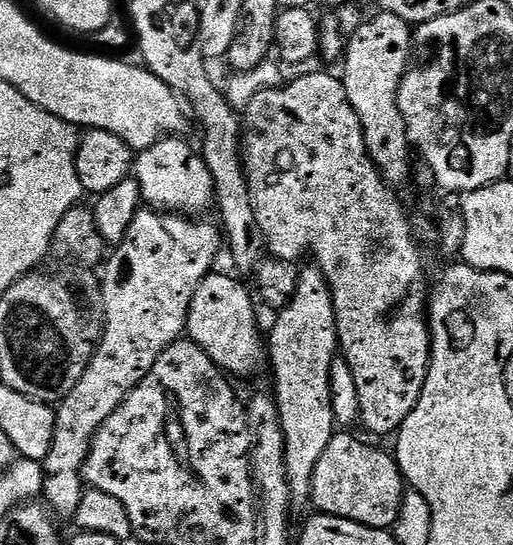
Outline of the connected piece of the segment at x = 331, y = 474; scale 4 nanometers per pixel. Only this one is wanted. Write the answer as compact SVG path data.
M334 433L331 445L319 457L315 477L311 477L312 506L322 515L343 517L368 527L392 528L407 490L396 458L349 434L353 433Z

